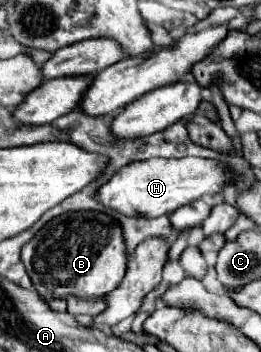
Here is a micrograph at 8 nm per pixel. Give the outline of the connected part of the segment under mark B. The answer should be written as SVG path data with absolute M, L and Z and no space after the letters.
M94 211L64 213L54 217L22 247L22 263L42 299L66 299L74 295L90 301L106 297L122 281L126 261L128 255L126 247L122 247L118 221L106 213Z

